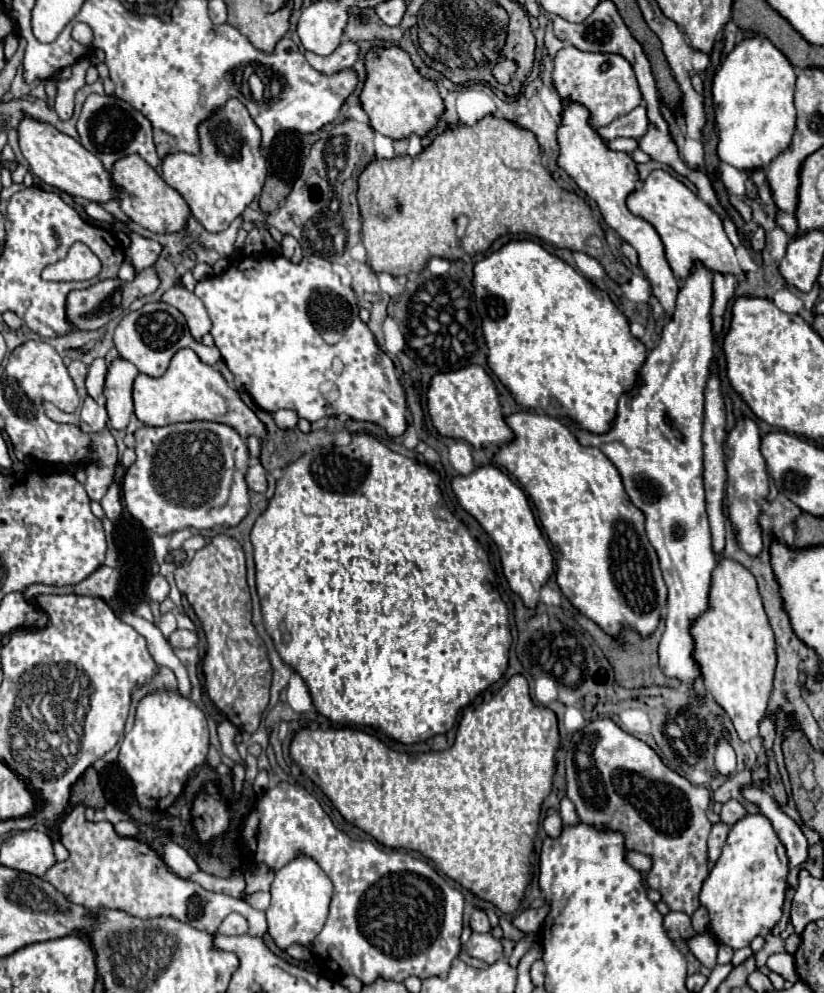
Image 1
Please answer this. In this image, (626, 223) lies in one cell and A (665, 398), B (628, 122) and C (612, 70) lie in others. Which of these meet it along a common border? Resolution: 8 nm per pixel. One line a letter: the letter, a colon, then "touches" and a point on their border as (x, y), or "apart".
A: touches (675, 300)
B: touches (599, 134)
C: touches (586, 110)

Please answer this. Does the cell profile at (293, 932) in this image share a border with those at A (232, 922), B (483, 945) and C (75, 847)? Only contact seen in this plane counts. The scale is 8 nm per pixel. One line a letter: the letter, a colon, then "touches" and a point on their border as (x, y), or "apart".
A: apart
B: apart
C: touches (266, 921)

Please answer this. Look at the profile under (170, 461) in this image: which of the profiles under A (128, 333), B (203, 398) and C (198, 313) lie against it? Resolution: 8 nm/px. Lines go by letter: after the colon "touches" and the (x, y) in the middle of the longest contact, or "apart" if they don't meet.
A: apart
B: touches (199, 420)
C: apart

